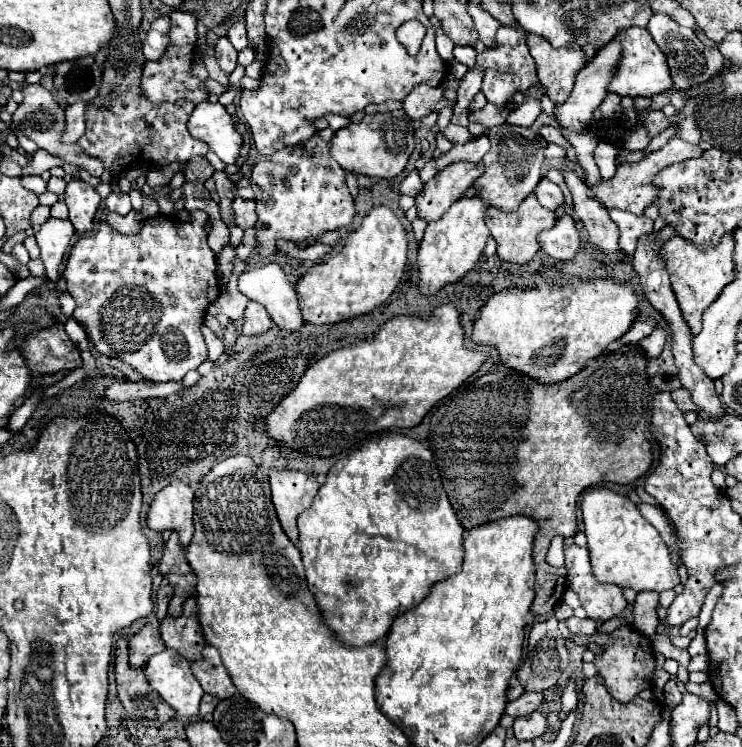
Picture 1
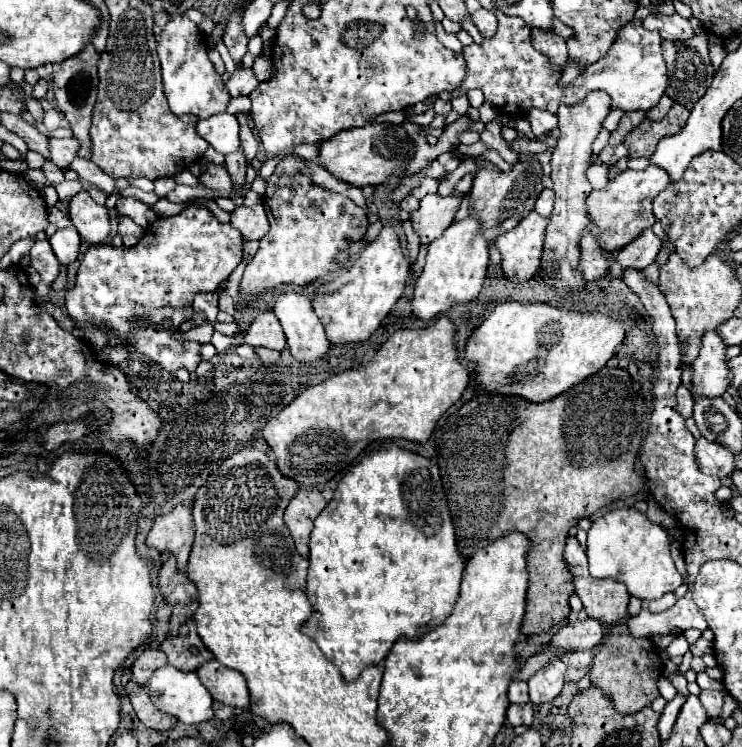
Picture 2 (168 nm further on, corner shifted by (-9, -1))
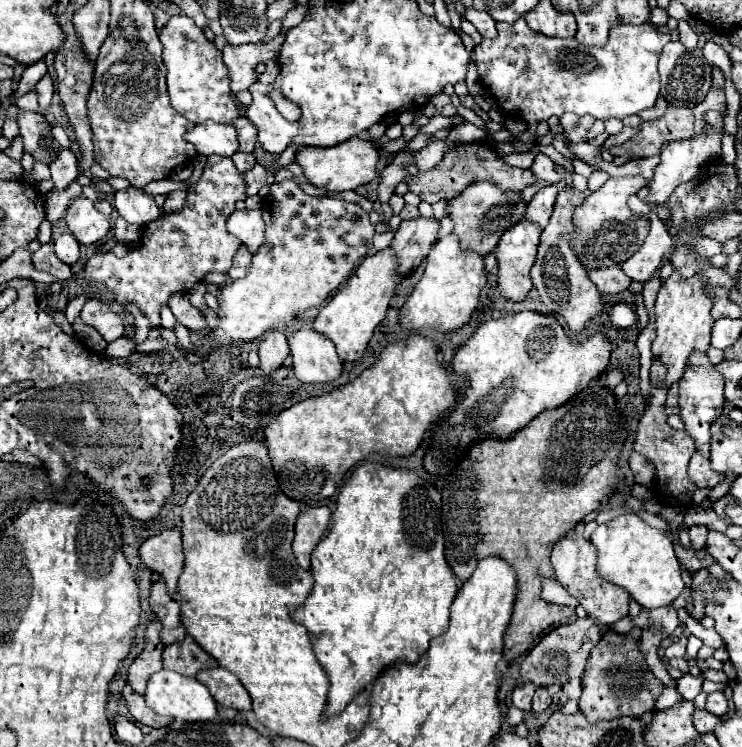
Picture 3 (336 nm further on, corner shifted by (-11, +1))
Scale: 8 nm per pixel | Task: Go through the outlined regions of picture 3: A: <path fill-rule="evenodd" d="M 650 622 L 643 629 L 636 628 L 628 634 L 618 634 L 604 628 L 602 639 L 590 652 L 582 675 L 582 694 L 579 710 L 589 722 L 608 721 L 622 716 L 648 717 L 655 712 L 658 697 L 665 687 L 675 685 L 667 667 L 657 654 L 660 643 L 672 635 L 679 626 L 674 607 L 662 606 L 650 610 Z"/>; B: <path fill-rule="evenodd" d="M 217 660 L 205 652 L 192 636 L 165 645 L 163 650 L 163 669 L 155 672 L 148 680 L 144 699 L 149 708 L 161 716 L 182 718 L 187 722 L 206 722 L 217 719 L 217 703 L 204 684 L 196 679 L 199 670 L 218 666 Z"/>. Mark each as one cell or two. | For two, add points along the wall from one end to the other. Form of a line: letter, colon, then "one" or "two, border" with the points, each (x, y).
A: two, border (642, 629), (639, 640), (640, 651), (649, 670), (664, 687)
B: two, border (163, 669), (170, 669), (183, 675), (194, 677)

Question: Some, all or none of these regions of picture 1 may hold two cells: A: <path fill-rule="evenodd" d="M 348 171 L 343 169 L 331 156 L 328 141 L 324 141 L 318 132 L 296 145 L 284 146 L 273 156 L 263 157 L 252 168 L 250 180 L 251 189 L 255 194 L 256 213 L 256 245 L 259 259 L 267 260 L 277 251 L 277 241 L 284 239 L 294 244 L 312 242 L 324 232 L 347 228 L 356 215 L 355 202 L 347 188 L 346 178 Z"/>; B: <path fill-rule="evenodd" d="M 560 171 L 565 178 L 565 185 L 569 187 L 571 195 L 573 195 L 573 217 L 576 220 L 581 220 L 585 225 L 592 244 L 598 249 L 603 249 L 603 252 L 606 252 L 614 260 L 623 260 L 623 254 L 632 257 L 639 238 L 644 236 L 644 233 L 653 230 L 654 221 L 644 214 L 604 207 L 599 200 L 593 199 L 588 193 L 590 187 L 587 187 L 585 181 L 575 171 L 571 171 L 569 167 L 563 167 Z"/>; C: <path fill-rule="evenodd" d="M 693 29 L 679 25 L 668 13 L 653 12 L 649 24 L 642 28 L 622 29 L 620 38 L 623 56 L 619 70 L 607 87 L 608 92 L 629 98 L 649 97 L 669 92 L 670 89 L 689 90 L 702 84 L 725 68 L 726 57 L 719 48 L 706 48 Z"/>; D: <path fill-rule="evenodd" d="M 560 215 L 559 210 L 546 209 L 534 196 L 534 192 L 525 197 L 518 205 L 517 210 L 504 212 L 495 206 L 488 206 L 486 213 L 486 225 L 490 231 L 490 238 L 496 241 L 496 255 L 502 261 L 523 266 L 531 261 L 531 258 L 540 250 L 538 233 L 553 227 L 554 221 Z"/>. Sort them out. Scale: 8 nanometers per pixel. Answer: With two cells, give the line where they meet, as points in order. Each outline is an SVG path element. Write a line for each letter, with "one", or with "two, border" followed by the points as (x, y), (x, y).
A: one
B: two, border (608, 208), (608, 216), (617, 228), (617, 244), (623, 253)
C: two, border (644, 27), (666, 57), (674, 87)
D: one

